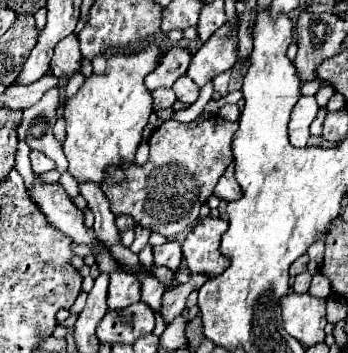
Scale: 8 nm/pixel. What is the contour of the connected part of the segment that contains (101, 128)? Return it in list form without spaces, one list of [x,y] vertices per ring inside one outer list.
[[[148,44],[144,50],[134,54],[122,54],[116,52],[108,56],[108,66],[102,74],[92,74],[84,80],[84,84],[78,88],[78,92],[66,102],[64,106],[64,120],[66,120],[66,142],[64,142],[64,154],[68,158],[68,172],[76,180],[92,180],[100,182],[108,176],[106,182],[122,182],[124,172],[120,164],[132,164],[134,152],[142,142],[142,130],[148,124],[148,116],[152,114],[152,94],[144,86],[144,78],[160,64],[164,52],[158,44]]]

